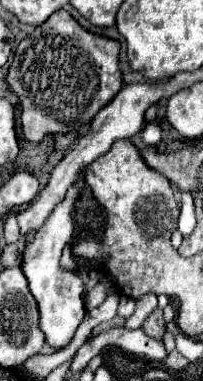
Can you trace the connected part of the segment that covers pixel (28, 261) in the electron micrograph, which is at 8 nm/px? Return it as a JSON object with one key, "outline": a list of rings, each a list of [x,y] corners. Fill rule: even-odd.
{"outline":[[[79,177],[79,181],[67,193],[67,199],[51,213],[47,223],[35,233],[33,243],[31,241],[27,243],[27,249],[23,253],[23,263],[21,263],[21,269],[29,281],[29,291],[39,305],[39,329],[45,333],[45,343],[53,349],[67,347],[71,343],[79,323],[85,317],[85,303],[83,303],[85,287],[79,279],[79,275],[65,273],[59,269],[61,251],[63,251],[65,243],[69,243],[73,239],[71,213],[73,213],[75,199],[77,199],[83,185],[85,185],[85,181],[83,181],[83,177]]]}

